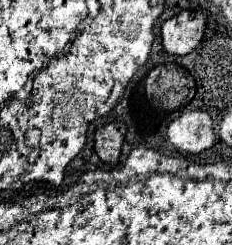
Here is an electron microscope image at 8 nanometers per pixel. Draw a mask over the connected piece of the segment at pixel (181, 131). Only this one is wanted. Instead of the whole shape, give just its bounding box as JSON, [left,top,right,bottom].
[168,111,216,155]

